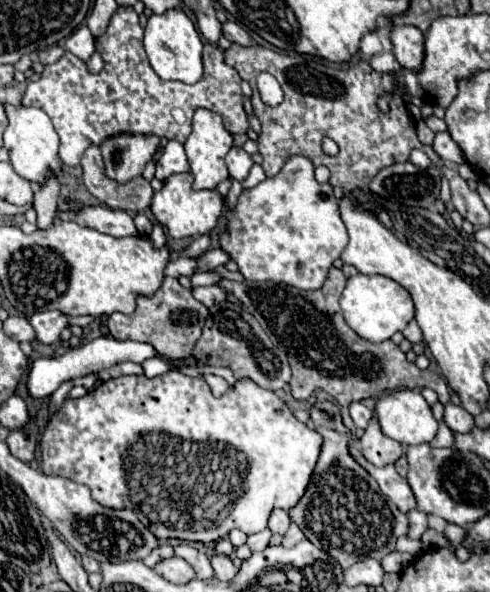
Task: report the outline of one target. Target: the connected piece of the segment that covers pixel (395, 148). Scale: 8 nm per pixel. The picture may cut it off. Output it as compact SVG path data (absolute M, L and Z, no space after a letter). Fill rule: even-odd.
M232 44L224 52L224 60L228 66L232 66L240 74L242 80L246 80L252 86L252 92L254 92L252 106L254 106L256 116L262 124L262 132L258 134L258 150L264 158L262 168L264 168L266 176L278 174L278 170L282 170L282 166L286 164L286 158L302 154L304 158L310 158L310 162L314 162L314 166L326 166L330 170L330 184L332 186L340 186L340 188L344 188L344 192L350 192L356 188L364 190L382 168L392 166L396 162L408 162L410 152L414 148L424 150L432 158L432 164L438 164L438 162L442 164L442 158L434 152L434 148L420 144L420 140L416 138L416 120L406 110L406 102L402 100L402 96L398 92L394 92L394 78L390 74L382 74L382 72L372 70L368 62L358 62L356 66L350 66L350 68L332 68L332 64L326 64L326 62L312 58L312 56L300 56L300 54L286 56L286 54L278 54L278 52L262 48L262 46L242 48L238 44ZM260 72L270 72L278 80L278 84L284 90L282 104L270 108L260 100L260 94L256 88L256 78ZM380 94L392 94L388 112L382 112L378 108ZM324 138L330 138L338 144L340 150L336 156L328 156L322 150Z

